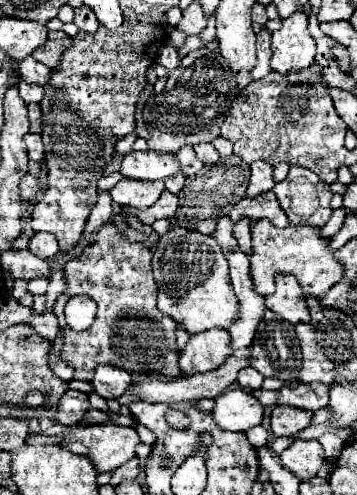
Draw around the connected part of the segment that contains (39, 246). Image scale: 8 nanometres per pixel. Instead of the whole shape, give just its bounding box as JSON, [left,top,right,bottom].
[28,233,58,259]

